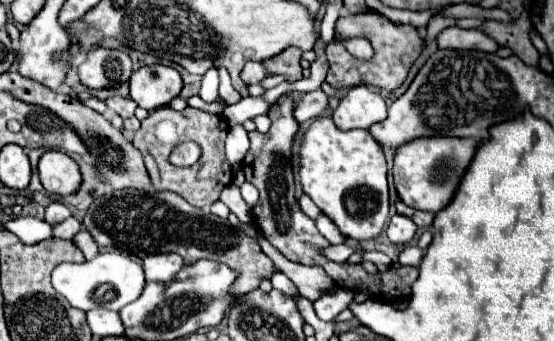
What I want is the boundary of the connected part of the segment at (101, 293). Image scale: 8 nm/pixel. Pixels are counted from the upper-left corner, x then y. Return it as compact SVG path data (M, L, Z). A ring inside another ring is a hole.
M110 250L110 252L100 252L100 254L102 256L96 256L90 262L60 264L52 272L52 286L56 288L56 292L62 294L74 308L80 308L84 312L92 308L120 310L126 304L134 302L142 294L142 288L144 288L142 264L138 264L132 256L120 250Z

